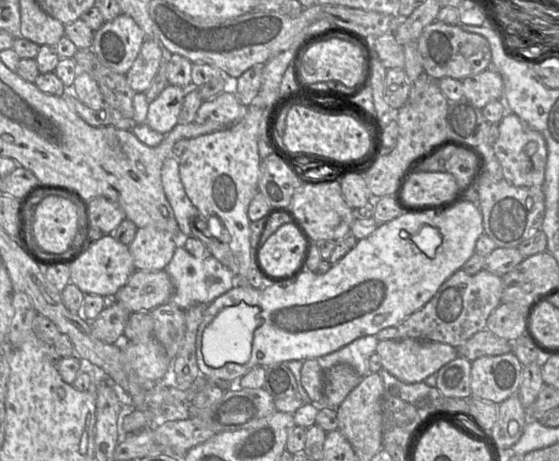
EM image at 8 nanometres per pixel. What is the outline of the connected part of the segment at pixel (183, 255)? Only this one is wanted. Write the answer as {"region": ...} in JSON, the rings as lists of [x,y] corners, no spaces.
{"region":[[[178,244],[171,261],[164,270],[169,275],[174,288],[169,302],[182,310],[196,304],[208,305],[237,284],[236,275],[214,256],[198,259],[191,255],[181,244]]]}

